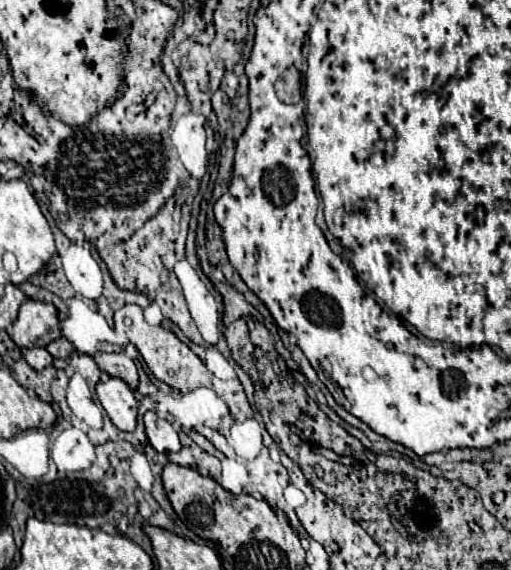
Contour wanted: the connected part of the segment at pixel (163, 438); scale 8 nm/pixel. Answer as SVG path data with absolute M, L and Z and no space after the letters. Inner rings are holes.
M147 411L145 413L145 431L147 431L149 443L159 453L177 453L181 449L177 431L171 427L169 421L159 419L155 411Z

